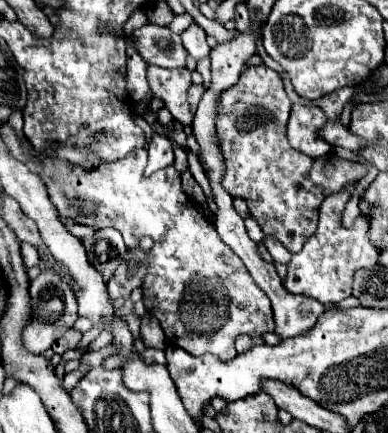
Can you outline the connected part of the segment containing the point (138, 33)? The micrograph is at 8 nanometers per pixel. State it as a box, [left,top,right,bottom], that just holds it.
[130,24,186,68]

